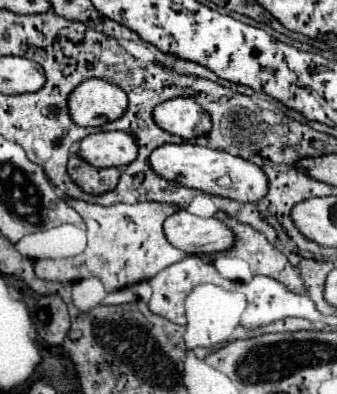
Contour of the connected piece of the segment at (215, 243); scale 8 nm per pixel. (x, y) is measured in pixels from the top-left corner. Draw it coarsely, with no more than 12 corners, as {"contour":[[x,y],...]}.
{"contour":[[185,209],[167,217],[165,235],[189,255],[227,251],[235,233],[217,217]]}

